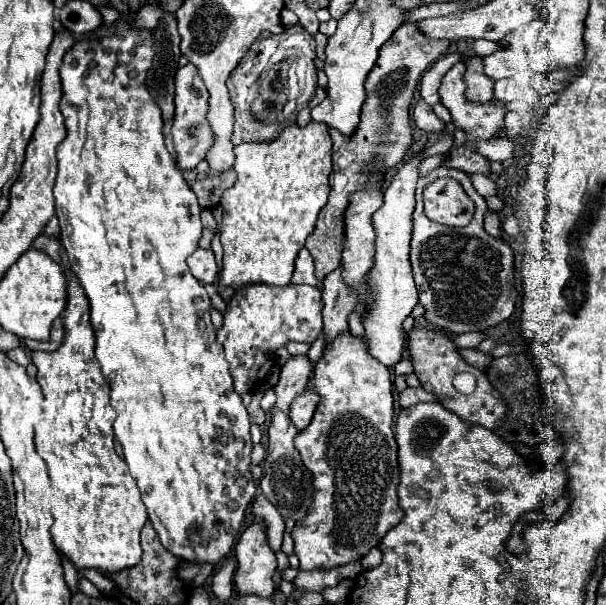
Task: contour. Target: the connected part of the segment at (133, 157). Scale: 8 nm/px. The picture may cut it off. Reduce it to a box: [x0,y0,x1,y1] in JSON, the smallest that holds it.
[55,16,255,564]

